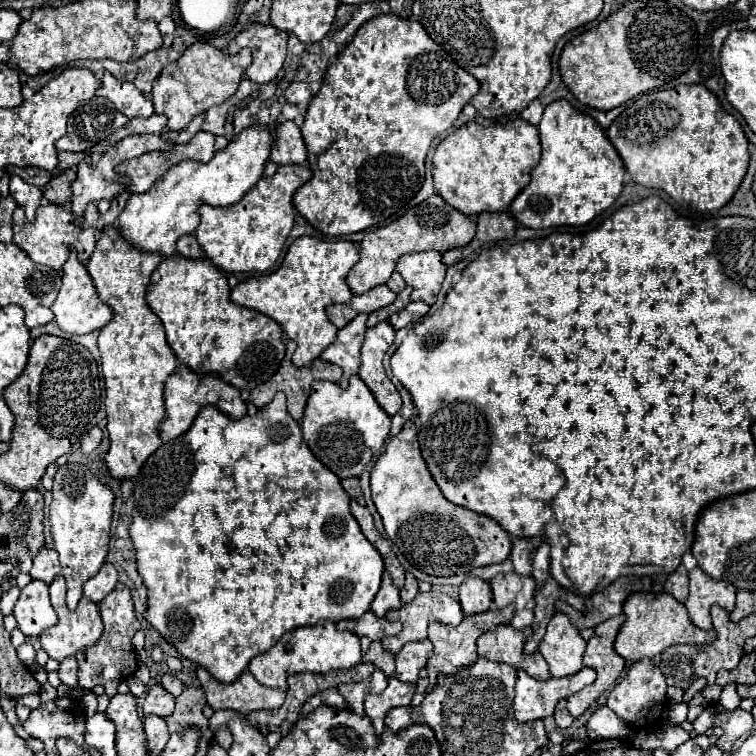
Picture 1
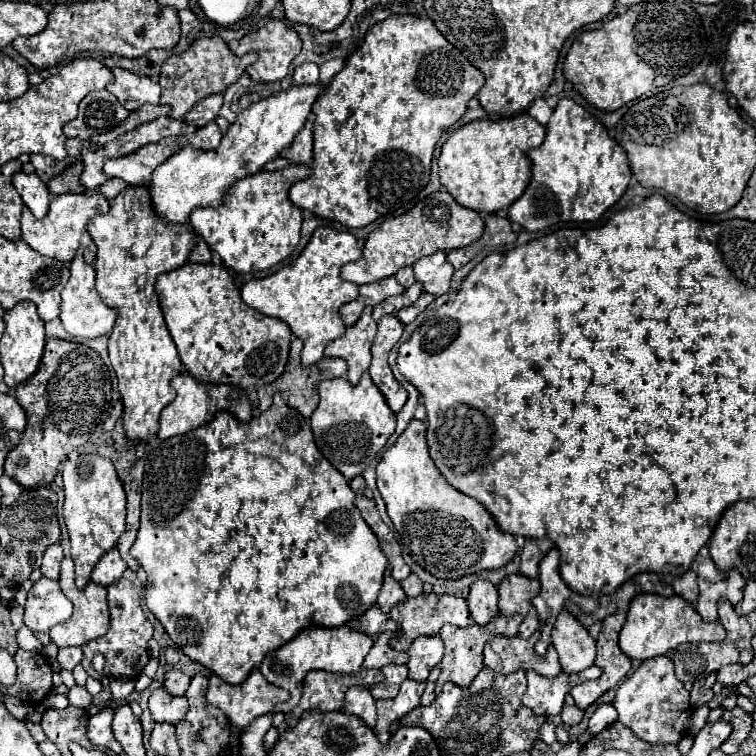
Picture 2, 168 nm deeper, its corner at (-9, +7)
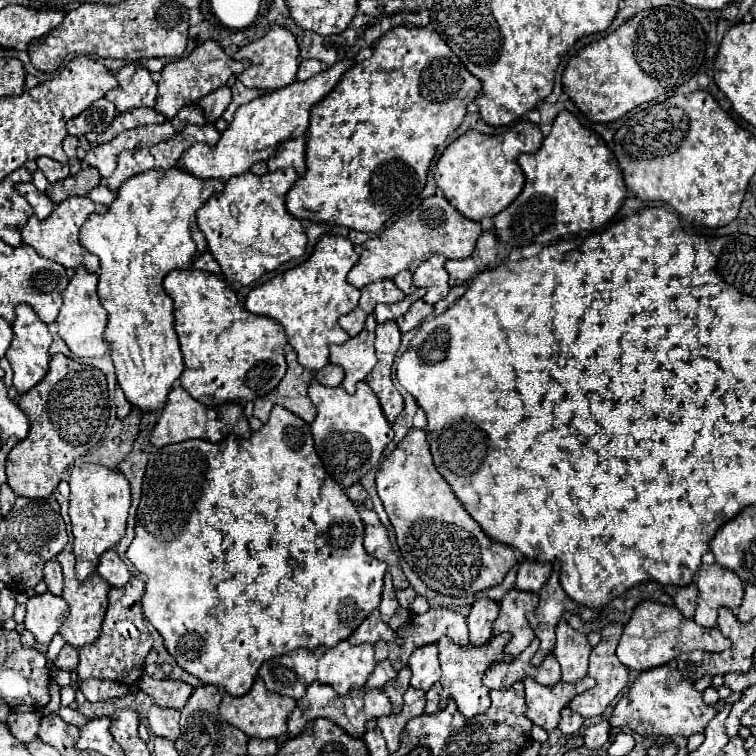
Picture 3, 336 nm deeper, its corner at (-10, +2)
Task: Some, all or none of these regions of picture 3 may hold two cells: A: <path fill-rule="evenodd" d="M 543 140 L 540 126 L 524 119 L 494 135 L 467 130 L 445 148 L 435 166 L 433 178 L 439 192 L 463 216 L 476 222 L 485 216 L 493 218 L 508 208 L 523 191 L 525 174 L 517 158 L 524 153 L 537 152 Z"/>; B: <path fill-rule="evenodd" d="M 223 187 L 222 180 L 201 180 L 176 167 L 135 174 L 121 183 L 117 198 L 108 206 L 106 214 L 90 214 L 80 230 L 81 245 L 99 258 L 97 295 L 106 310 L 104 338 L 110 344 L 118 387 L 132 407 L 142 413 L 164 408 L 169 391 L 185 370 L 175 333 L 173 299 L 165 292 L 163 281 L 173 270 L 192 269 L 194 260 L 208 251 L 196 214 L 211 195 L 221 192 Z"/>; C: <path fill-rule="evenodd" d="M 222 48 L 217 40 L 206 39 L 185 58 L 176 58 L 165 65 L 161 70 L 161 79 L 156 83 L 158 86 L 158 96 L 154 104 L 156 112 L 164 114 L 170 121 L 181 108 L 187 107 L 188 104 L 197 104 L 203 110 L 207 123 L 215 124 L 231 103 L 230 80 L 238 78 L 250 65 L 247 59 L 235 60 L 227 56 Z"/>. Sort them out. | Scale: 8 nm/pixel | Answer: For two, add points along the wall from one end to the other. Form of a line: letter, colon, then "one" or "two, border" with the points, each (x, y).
A: one
B: one
C: two, border (228, 84), (203, 95), (197, 103)

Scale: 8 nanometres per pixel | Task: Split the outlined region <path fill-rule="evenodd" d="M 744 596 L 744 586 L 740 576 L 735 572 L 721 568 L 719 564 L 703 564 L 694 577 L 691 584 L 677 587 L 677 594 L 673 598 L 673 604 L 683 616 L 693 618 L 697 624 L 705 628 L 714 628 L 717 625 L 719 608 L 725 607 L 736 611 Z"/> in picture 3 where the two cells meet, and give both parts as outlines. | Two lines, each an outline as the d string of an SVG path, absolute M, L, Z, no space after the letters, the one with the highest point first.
M703 564L694 577L699 589L697 608L693 620L705 628L717 625L719 608L736 611L744 596L744 586L735 572L721 568L719 564Z
M694 582L691 584L677 587L677 594L673 598L673 604L683 616L693 618L697 608L699 589Z

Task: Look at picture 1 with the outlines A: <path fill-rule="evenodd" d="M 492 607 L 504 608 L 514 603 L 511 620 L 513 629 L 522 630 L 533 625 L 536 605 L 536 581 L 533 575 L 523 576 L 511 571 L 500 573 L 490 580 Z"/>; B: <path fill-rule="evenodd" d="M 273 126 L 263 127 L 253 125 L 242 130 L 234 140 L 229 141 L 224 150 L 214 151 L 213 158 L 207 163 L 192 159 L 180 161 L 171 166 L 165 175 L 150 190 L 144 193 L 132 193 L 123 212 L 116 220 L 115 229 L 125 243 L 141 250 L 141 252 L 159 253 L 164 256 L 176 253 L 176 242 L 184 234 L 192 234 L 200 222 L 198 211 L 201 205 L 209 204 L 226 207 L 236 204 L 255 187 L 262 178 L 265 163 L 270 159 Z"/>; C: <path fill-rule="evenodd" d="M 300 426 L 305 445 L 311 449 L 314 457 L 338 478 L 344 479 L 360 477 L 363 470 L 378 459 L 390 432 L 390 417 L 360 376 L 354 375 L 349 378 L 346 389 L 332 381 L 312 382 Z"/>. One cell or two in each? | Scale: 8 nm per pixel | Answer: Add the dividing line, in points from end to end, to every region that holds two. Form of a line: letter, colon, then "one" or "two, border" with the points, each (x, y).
A: one
B: one
C: one

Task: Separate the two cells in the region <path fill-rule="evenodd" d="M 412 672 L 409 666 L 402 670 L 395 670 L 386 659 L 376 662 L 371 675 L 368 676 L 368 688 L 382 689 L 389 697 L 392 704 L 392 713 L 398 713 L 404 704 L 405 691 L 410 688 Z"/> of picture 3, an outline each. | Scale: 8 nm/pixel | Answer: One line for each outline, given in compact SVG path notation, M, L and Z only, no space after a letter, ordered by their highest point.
M386 659L382 660L382 662L376 662L373 671L371 671L371 675L368 676L366 685L370 689L382 689L384 688L384 684L387 684L387 681L397 677L397 673L398 670L395 670Z
M404 666L402 670L398 670L397 677L393 680L387 681L382 688L383 692L387 694L392 704L392 713L398 713L404 704L405 691L410 688L410 679L412 672L409 666Z

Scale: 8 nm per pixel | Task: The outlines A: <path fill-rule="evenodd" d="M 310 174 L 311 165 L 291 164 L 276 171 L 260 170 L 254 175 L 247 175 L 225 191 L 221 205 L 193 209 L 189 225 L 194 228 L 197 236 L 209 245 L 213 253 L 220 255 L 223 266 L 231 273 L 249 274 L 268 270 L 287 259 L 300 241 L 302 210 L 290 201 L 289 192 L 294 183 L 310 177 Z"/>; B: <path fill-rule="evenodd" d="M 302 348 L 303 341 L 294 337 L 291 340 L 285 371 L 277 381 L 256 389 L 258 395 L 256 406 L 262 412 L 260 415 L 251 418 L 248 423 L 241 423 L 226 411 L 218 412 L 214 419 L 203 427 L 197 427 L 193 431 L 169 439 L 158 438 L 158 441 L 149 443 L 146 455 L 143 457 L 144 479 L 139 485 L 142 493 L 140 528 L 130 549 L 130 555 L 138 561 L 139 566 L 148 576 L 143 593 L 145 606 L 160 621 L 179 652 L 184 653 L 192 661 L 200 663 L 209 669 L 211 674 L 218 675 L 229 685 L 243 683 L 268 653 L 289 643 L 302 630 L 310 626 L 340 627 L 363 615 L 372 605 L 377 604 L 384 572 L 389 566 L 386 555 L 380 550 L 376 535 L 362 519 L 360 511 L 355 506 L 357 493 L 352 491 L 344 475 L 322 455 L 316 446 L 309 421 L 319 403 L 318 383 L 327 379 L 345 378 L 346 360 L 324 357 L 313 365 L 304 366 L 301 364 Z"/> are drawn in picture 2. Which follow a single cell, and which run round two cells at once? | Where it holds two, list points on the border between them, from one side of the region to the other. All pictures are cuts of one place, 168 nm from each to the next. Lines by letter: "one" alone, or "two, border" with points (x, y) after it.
A: one
B: two, border (262, 412), (268, 408), (272, 396), (276, 392), (289, 406), (292, 406), (308, 418)

